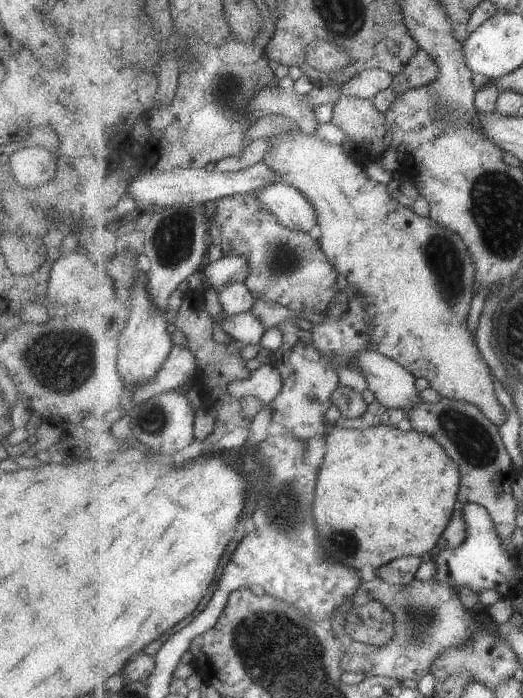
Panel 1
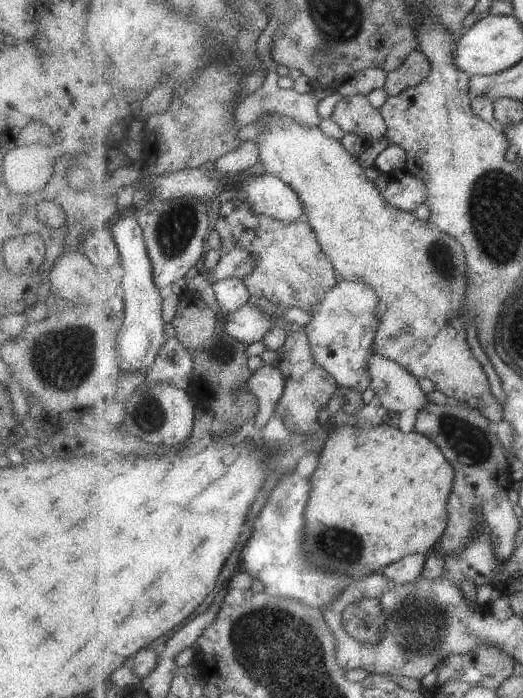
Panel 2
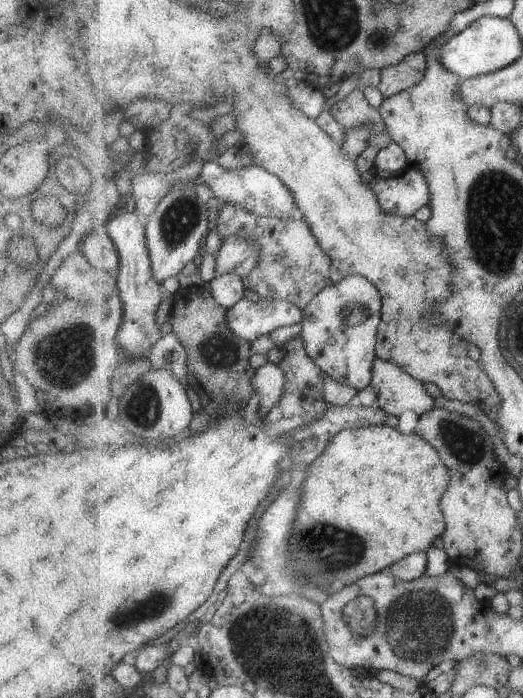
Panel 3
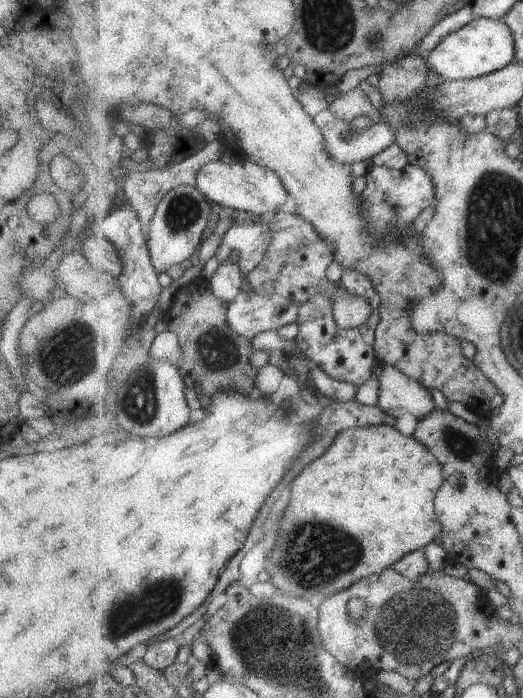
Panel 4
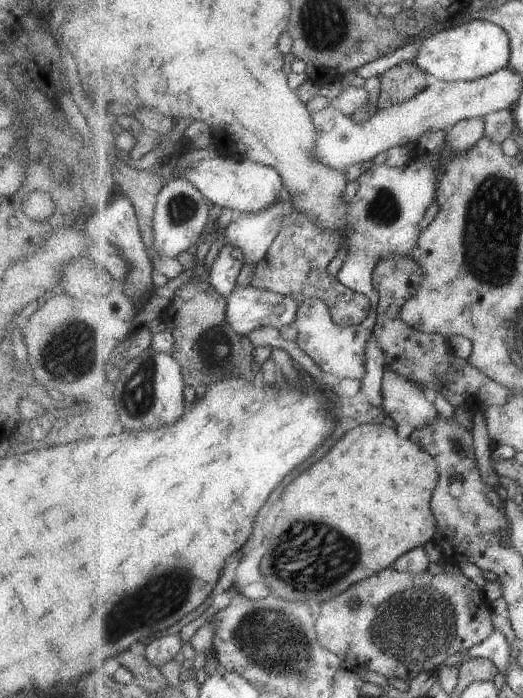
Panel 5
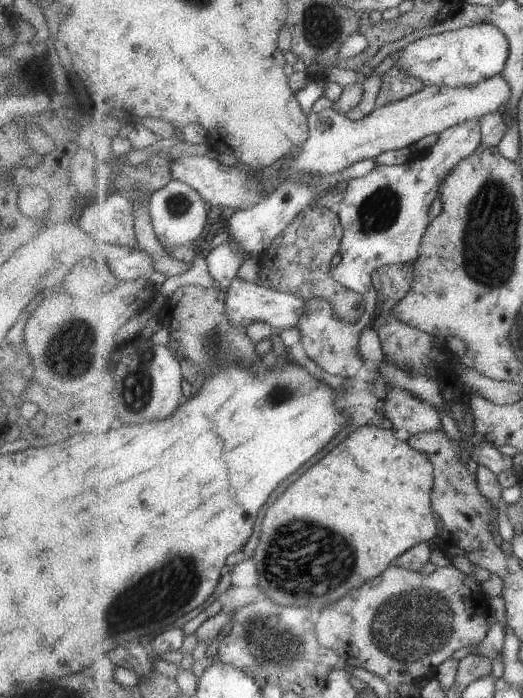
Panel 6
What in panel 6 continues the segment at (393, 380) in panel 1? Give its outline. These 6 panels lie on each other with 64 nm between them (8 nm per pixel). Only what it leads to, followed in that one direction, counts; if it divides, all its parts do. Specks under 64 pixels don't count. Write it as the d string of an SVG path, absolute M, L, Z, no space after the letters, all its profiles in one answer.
M385 384L384 413L394 424L394 429L406 428L410 435L419 432L435 432L441 428L441 414L435 406L423 402L411 392Z

